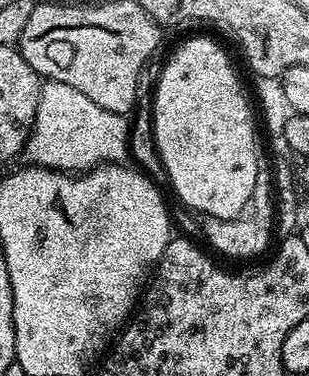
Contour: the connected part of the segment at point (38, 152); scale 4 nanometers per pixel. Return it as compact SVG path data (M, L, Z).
M49 80L42 82L42 91L36 104L36 116L26 141L24 158L29 165L42 166L46 170L63 172L85 172L103 164L122 164L127 161L130 145L130 122L127 115L108 112L93 100L88 100L84 92L76 92L69 84Z

